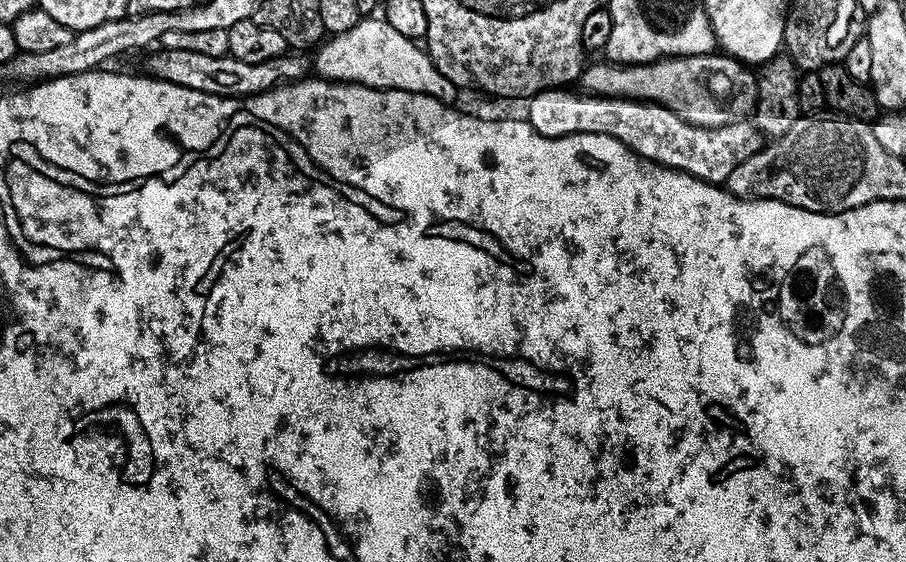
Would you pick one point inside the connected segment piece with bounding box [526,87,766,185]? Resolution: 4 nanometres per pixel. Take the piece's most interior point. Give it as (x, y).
(651, 130)

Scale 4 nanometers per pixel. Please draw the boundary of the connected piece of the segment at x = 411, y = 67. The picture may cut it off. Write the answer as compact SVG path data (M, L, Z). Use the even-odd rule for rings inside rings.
M362 18L345 32L335 33L319 45L314 56L314 72L317 77L365 84L368 88L397 88L407 92L421 92L445 102L455 101L458 89L417 41L406 38L394 30L383 18Z

